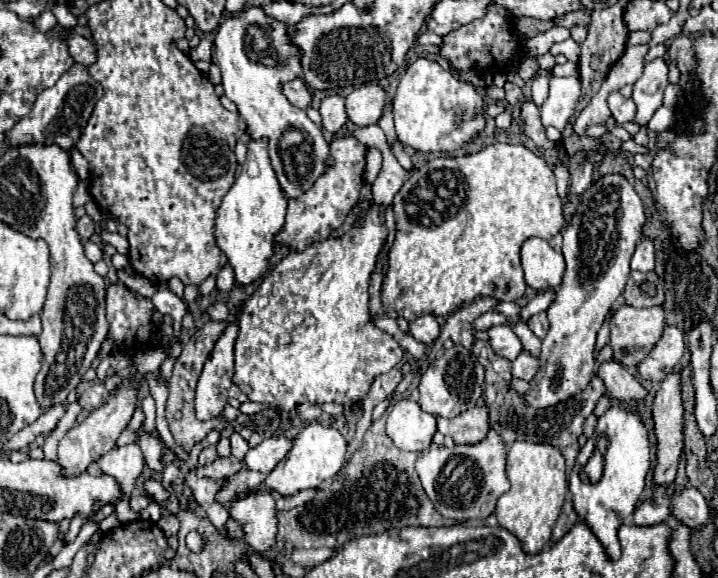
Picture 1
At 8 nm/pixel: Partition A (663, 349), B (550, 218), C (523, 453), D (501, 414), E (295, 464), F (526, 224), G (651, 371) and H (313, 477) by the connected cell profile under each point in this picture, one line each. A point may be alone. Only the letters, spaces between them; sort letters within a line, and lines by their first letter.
A G
B F
C
D
E H

